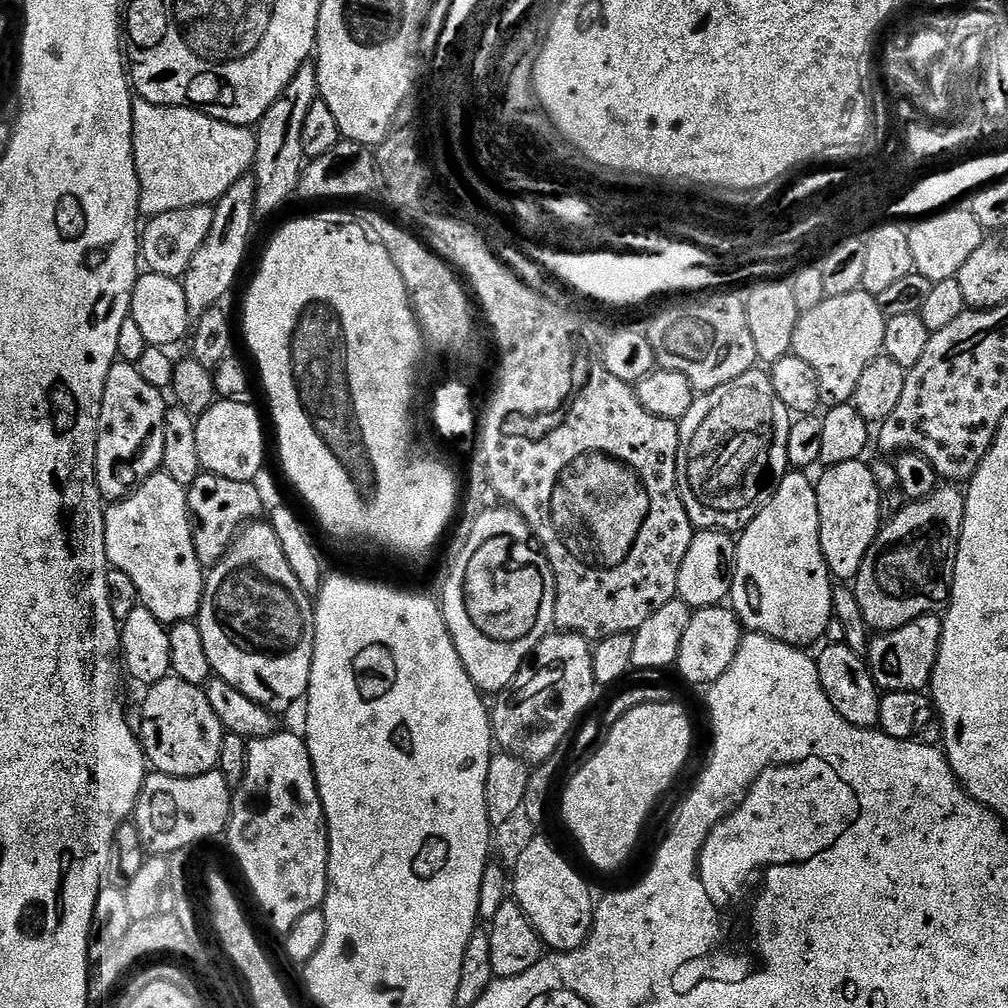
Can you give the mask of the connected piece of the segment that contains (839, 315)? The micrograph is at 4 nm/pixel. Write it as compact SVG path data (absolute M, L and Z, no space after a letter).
M863 290L830 296L821 301L801 315L794 330L792 352L802 358L802 362L810 362L814 374L818 374L820 403L829 409L851 401L854 390L858 390L862 370L866 370L866 366L883 353L886 317L875 296Z

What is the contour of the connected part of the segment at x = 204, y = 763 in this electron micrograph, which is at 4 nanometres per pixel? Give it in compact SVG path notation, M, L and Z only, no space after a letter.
M169 674L165 680L160 680L158 683L151 685L147 689L148 692L144 696L144 705L140 708L140 728L138 724L138 739L144 749L144 754L147 763L151 765L155 771L165 772L171 776L197 776L198 774L206 774L213 771L218 765L219 754L222 750L223 738L225 731L223 726L218 722L218 714L214 714L214 710L210 710L210 702L206 702L206 694L203 687L191 684L190 682L182 682L177 676Z

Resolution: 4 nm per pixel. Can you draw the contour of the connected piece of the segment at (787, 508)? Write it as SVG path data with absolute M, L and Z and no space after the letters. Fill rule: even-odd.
M796 470L789 471L784 481L777 486L776 493L772 495L772 499L769 500L768 504L751 520L747 527L741 531L737 539L736 562L733 568L732 588L729 592L729 601L733 612L739 617L741 625L747 631L761 636L772 637L776 641L783 642L783 644L808 648L810 644L816 641L819 643L823 639L826 626L828 626L829 622L834 618L832 611L832 589L834 587L834 580L828 568L828 563L825 562L825 556L821 552L820 523L818 522L818 516L812 516L812 512L818 512L816 485L811 479L808 481L804 476L807 475L801 474Z

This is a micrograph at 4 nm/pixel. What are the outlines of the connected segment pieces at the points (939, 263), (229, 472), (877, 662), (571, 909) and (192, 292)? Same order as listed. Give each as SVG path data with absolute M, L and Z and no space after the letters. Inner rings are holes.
M959 206L941 210L913 224L916 225L908 228L908 237L910 254L914 254L914 269L930 278L933 284L959 277L962 266L966 266L966 258L978 250L986 235L985 228L974 218L974 214Z
M217 399L196 417L198 462L209 476L230 478L234 482L252 482L264 468L264 424L243 399Z
M929 614L893 632L873 635L868 641L866 659L877 688L884 692L924 692L932 682L943 629L943 619Z
M541 838L532 839L521 856L515 862L510 872L510 892L526 918L532 924L532 929L540 936L541 945L552 952L572 952L580 948L592 929L592 913L594 911L594 896L588 889L588 884L576 873L576 868L551 844Z
M244 175L234 182L226 194L216 201L214 222L210 226L210 234L206 234L206 242L198 246L198 254L190 258L190 266L186 266L182 277L186 306L189 317L195 318L206 310L217 307L220 299L232 288L240 267L244 264L244 255L248 252L248 239L252 236L252 220L256 216L256 181L251 175Z

